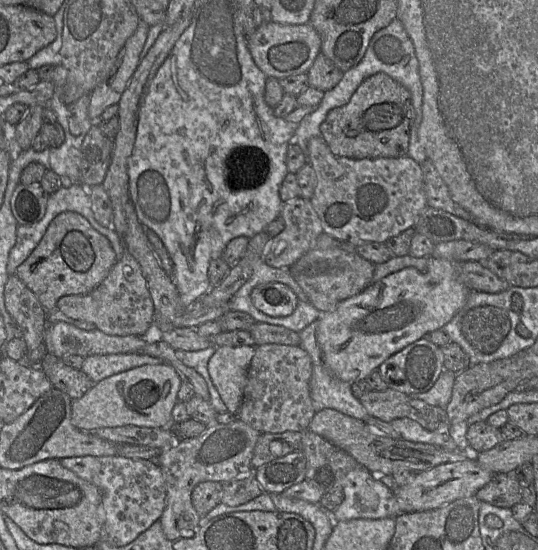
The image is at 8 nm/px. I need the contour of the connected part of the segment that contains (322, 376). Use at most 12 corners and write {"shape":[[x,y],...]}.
{"shape":[[319,319],[299,333],[312,362],[315,412],[334,409],[363,421],[370,415],[351,384],[332,375],[316,339]]}

